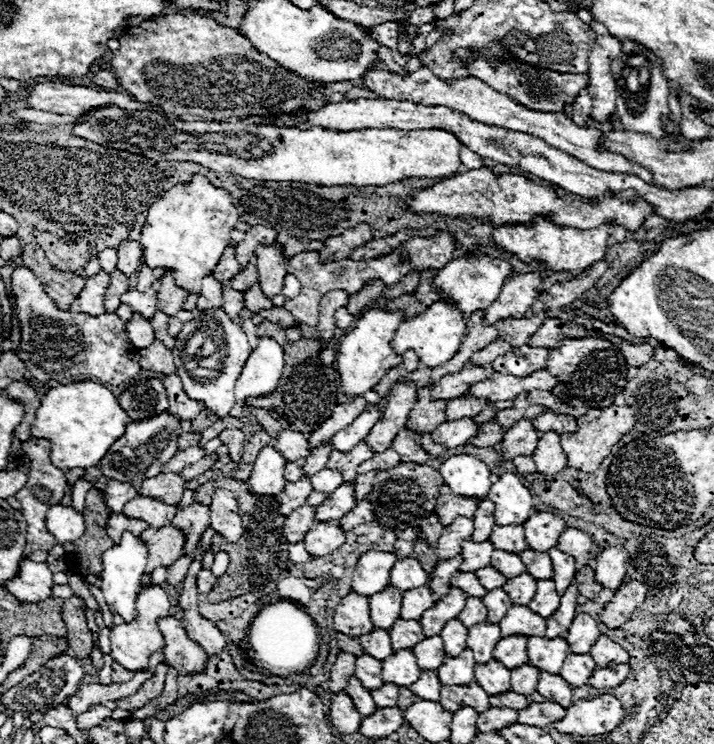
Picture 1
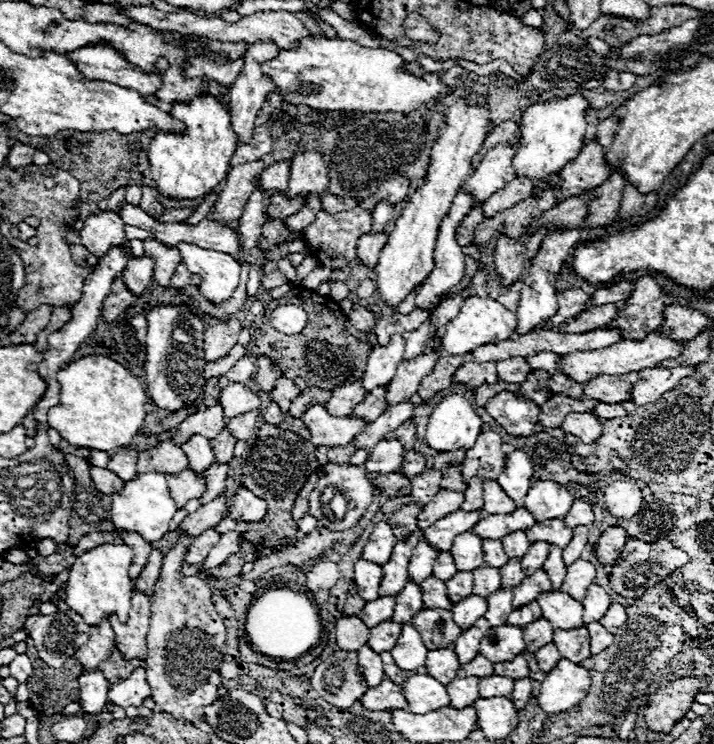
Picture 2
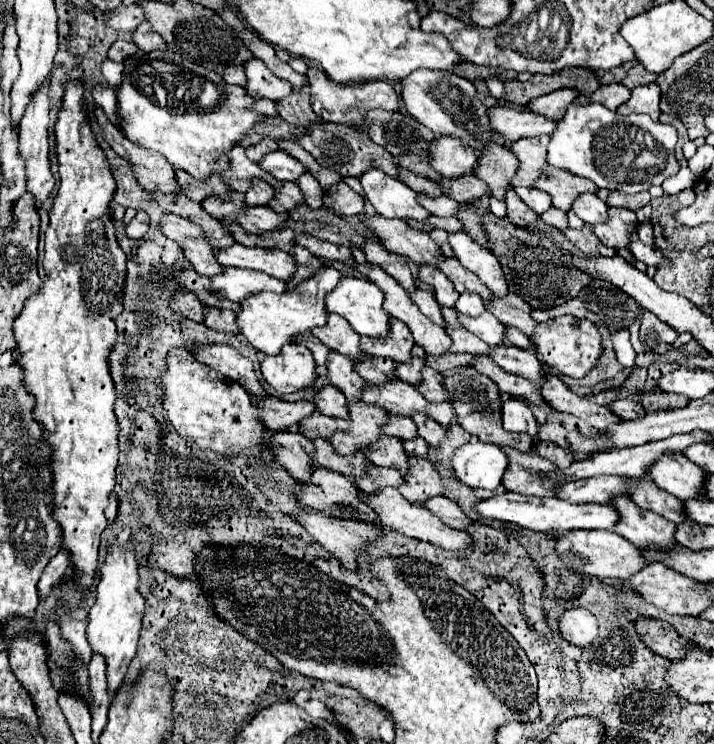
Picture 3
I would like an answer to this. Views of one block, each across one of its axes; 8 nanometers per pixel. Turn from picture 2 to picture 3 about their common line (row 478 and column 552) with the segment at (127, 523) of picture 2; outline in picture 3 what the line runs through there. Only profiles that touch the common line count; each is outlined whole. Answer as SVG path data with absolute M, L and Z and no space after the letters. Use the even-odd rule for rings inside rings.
M570 104L550 136L546 160L554 168L592 180L598 188L636 194L648 190L652 184L662 184L678 172L680 164L674 158L676 142L678 136L672 124L654 122L646 114L622 116L602 104Z

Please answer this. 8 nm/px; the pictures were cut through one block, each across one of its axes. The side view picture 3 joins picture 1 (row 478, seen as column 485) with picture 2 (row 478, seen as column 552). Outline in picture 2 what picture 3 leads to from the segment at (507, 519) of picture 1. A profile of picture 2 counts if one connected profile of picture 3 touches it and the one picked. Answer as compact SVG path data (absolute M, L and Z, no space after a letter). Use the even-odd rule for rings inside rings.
M514 450L506 454L504 472L498 476L498 482L504 492L516 502L516 506L524 506L524 496L528 494L528 488L534 484L534 480L532 460L526 452Z

